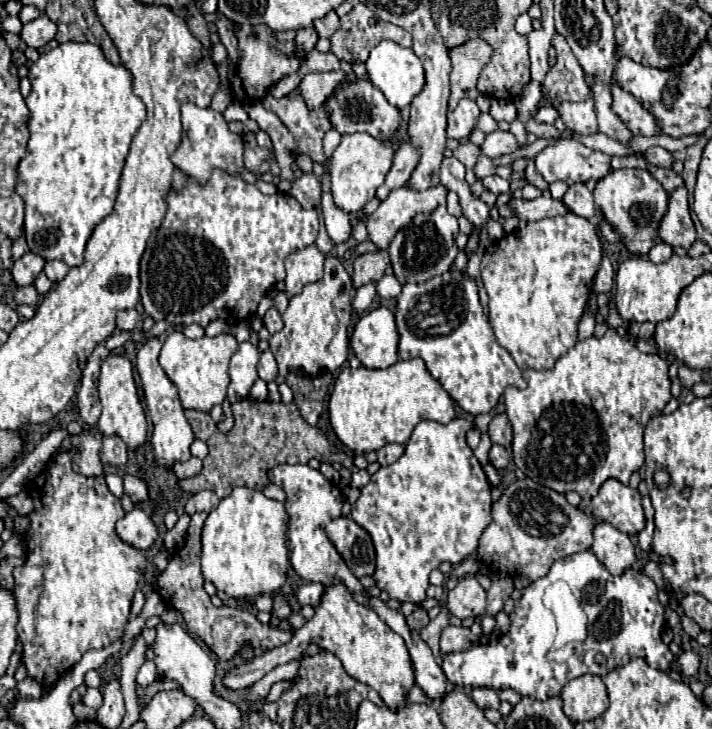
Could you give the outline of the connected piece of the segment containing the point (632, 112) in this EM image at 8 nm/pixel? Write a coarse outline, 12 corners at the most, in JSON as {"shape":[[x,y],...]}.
{"shape":[[612,90],[612,110],[632,134],[660,134],[654,116],[632,94]]}

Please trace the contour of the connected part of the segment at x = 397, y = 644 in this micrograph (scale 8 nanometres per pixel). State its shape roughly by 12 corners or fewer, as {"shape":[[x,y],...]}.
{"shape":[[340,580],[290,644],[230,670],[248,688],[310,644],[374,688],[390,710],[414,684],[404,640]]}

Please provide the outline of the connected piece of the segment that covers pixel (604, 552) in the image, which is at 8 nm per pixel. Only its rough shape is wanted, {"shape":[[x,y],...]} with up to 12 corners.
{"shape":[[608,522],[594,526],[590,550],[622,574],[636,562],[630,538]]}

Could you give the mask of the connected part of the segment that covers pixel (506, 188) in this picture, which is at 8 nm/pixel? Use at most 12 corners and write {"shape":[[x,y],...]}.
{"shape":[[500,176],[480,178],[482,186],[496,196],[510,192],[508,180]]}

